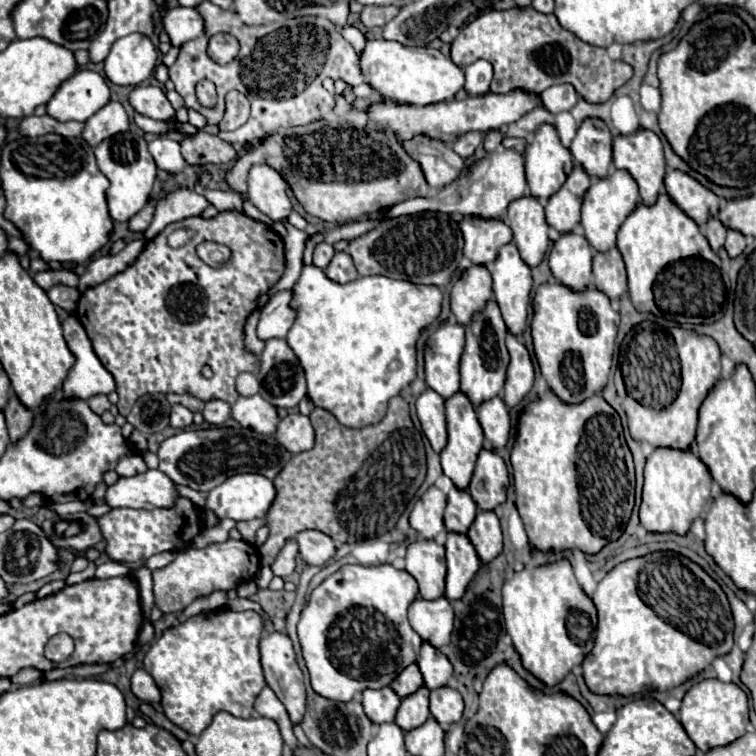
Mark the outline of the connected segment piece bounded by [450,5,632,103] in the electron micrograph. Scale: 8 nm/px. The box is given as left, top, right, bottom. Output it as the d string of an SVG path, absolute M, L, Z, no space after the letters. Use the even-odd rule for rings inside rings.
M516 7L506 10L486 10L480 14L480 17L468 25L464 25L460 29L460 35L452 41L452 61L458 67L466 67L478 59L486 59L492 63L494 67L494 93L504 93L510 91L512 87L524 87L526 91L544 91L548 87L560 85L560 83L572 83L576 87L576 91L588 99L590 103L604 103L610 99L610 95L624 85L630 77L632 77L632 67L624 61L614 61L608 57L604 47L596 47L596 45L588 45L582 39L578 39L574 33L566 31L556 15L544 15L540 11L536 11L534 7L524 7L524 9L516 9Z

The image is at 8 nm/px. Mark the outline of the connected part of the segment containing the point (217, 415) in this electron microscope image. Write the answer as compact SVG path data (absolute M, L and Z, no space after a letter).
M212 399L206 403L202 415L210 425L222 425L226 419L230 419L230 405L226 401Z

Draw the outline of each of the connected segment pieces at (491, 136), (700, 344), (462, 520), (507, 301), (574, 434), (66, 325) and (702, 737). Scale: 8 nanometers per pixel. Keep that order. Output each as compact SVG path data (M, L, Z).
M488 131L484 135L484 149L486 149L486 153L494 153L500 143L502 143L502 133L500 131Z
M672 327L672 337L678 347L680 363L682 363L682 387L676 399L662 409L646 407L640 401L626 397L624 399L624 411L628 415L628 427L636 441L648 441L652 447L676 447L676 449L688 449L694 443L696 437L696 425L698 425L698 409L708 395L708 391L714 387L714 383L720 379L720 349L716 341L708 335L700 335L692 329Z
M452 487L448 493L448 505L444 513L444 525L448 531L468 531L472 519L476 517L476 501L466 489Z
M510 241L500 247L498 257L490 265L494 279L494 299L500 305L508 331L514 335L522 335L526 327L526 311L532 289L532 273L530 267L520 257L516 243Z
M552 389L524 407L510 461L514 469L516 507L524 521L526 535L536 549L578 547L584 553L598 553L608 541L622 535L634 507L634 463L624 441L622 423L618 423L616 417L618 413L598 395L582 403L568 405Z
M68 316L62 323L62 329L64 329L66 345L76 359L62 385L64 395L76 395L78 399L90 399L92 395L98 395L98 393L116 391L116 381L112 373L106 371L100 359L96 357L92 343L84 327L78 323L78 318Z
M702 679L692 685L678 711L678 719L684 725L688 737L700 751L708 751L718 745L728 745L740 735L746 733L748 727L748 697L736 683L722 683L718 679Z

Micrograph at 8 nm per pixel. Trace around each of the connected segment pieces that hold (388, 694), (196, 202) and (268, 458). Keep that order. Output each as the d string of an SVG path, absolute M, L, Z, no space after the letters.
M392 687L364 689L362 691L362 705L364 705L364 713L374 723L390 723L396 717L400 697L392 691Z
M178 187L168 191L166 197L156 201L156 210L144 237L150 241L171 223L200 215L210 203L190 187Z
M210 427L210 429L188 429L164 439L156 451L158 469L168 475L178 485L188 485L194 491L208 493L212 487L218 487L228 475L236 473L260 473L268 479L274 479L282 467L292 457L274 435L260 435L252 429L230 429L230 427Z

